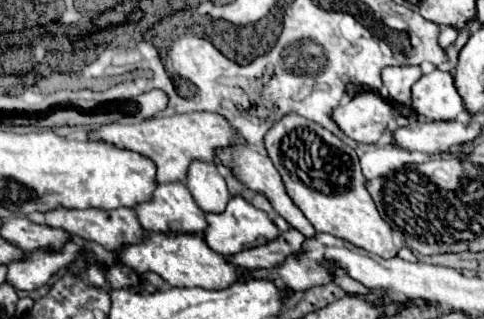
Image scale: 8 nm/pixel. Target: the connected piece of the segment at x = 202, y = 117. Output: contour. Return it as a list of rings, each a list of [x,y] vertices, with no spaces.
[[[215,113],[153,117],[153,119],[145,119],[137,125],[109,123],[109,125],[101,125],[101,127],[89,131],[91,141],[111,143],[117,149],[135,151],[135,153],[141,153],[143,157],[151,159],[157,167],[157,175],[155,175],[157,183],[183,181],[187,175],[187,167],[193,159],[215,161],[215,149],[231,145],[235,141],[233,137],[235,137],[235,131],[231,129],[231,125],[221,115],[215,115]]]

